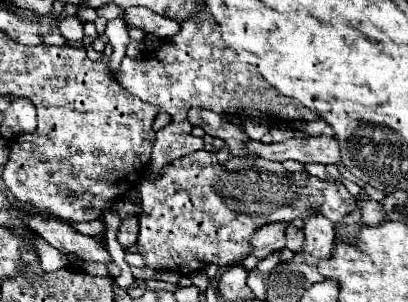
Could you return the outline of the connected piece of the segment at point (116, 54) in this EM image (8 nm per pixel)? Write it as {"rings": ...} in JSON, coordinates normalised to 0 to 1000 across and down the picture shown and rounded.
{"rings":[[[282,60],[282,66],[267,66],[262,73],[262,93],[257,93],[257,113],[267,126],[267,139],[277,146],[277,179],[267,185],[272,192],[272,219],[277,219],[277,238],[287,232],[297,192],[306,185],[306,159],[311,146],[321,139],[316,132],[316,113],[311,113],[311,79],[301,60]]]}

